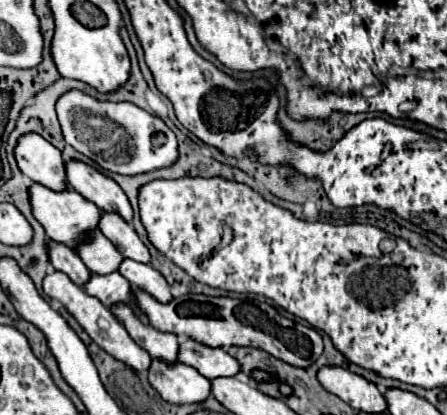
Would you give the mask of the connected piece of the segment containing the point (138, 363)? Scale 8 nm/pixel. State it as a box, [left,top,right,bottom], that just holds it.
[44,270,152,372]

